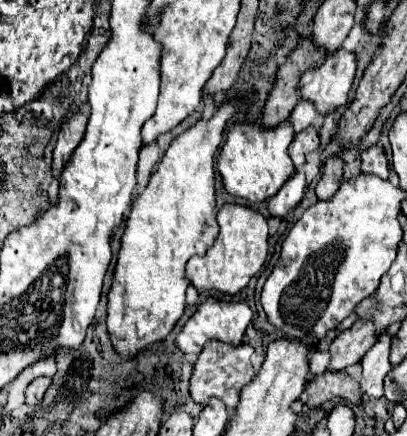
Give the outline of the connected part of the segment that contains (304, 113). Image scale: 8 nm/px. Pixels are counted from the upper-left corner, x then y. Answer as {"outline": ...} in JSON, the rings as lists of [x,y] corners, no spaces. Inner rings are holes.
{"outline":[[[299,101],[297,103],[297,107],[291,111],[291,115],[289,115],[289,125],[295,129],[295,133],[299,133],[299,131],[303,131],[305,127],[309,127],[315,119],[323,119],[317,111],[315,111],[315,107],[313,107],[313,103],[309,103],[309,101]]]}

